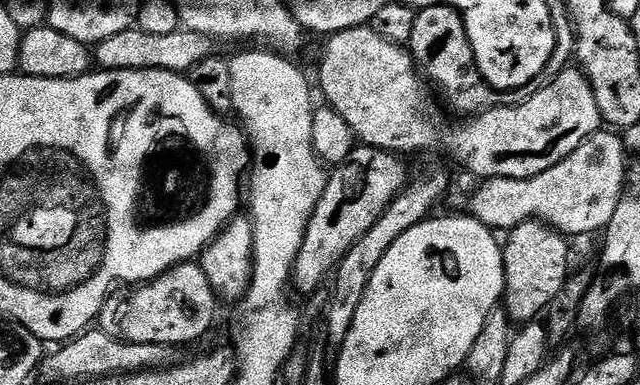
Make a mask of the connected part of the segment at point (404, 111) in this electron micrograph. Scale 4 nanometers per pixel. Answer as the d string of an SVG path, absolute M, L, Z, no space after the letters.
M369 25L338 31L326 43L323 60L319 63L318 90L319 87L323 90L327 98L324 99L326 106L348 122L356 140L360 144L376 147L378 151L431 151L439 146L461 166L468 167L476 175L476 180L497 177L528 179L537 173L545 173L545 169L553 169L557 161L569 157L577 145L581 145L590 135L596 135L604 126L603 115L597 109L597 97L593 97L591 82L579 69L561 72L551 83L543 83L540 91L532 90L527 99L517 105L488 107L472 114L467 119L468 123L446 123L439 112L440 104L431 100L432 92L404 44L385 41L385 37L378 35Z

